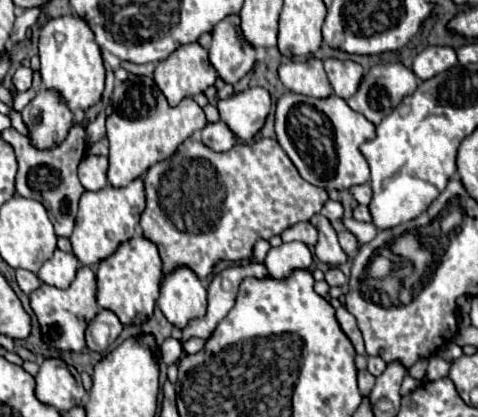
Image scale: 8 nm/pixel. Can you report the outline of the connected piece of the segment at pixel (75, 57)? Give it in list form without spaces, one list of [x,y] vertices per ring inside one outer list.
[[[65,15],[45,23],[39,35],[39,59],[41,59],[41,79],[45,89],[57,91],[61,101],[71,111],[85,111],[99,103],[105,87],[105,67],[101,59],[101,49],[95,43],[93,31],[81,17]]]

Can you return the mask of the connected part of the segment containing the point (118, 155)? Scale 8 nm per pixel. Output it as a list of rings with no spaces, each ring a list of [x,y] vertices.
[[[135,77],[119,83],[111,93],[113,113],[107,117],[107,141],[109,141],[109,169],[107,179],[113,187],[125,187],[133,179],[141,177],[151,165],[163,161],[175,153],[175,149],[191,135],[197,135],[205,125],[203,109],[191,99],[183,99],[177,107],[171,107],[155,85],[153,77]]]

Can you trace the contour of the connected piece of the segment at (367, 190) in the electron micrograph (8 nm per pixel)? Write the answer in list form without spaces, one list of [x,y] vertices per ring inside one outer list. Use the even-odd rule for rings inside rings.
[[[363,183],[363,185],[353,185],[349,189],[349,193],[353,195],[353,199],[361,205],[367,205],[371,201],[371,185],[369,183]]]

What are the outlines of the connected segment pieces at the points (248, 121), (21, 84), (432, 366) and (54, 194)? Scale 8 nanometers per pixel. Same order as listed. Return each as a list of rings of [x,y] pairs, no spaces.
[[[247,87],[227,99],[217,101],[219,117],[235,133],[237,139],[249,141],[263,127],[271,111],[271,97],[263,87]]]
[[[19,67],[15,73],[13,73],[13,87],[17,91],[27,91],[31,87],[31,75],[33,75],[33,69],[31,67]]]
[[[431,357],[429,359],[429,367],[427,367],[427,375],[423,381],[435,381],[435,379],[441,379],[449,373],[449,361],[441,359],[441,357]]]
[[[81,125],[71,127],[67,139],[59,147],[49,149],[49,151],[35,149],[27,141],[27,137],[21,135],[19,131],[15,131],[13,127],[5,129],[1,135],[3,135],[3,139],[7,143],[13,145],[15,155],[17,155],[17,163],[19,163],[17,195],[39,201],[47,209],[49,219],[55,225],[55,233],[59,237],[71,237],[73,221],[75,221],[75,215],[77,215],[77,203],[79,203],[79,199],[81,199],[81,195],[85,191],[83,185],[79,183],[79,177],[77,177],[77,165],[83,159],[85,149],[87,149],[87,145],[85,145],[85,129]]]

